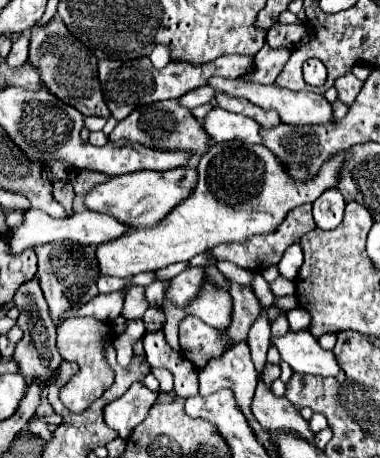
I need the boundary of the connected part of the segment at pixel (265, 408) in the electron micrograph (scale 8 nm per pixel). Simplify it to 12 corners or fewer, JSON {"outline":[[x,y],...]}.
{"outline":[[258,382],[252,414],[268,432],[316,434],[308,420]]}

